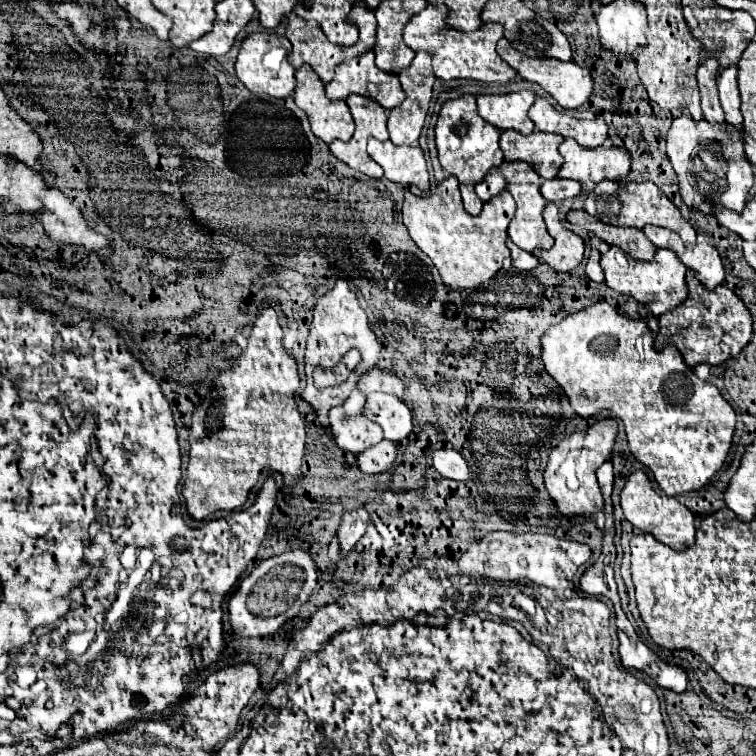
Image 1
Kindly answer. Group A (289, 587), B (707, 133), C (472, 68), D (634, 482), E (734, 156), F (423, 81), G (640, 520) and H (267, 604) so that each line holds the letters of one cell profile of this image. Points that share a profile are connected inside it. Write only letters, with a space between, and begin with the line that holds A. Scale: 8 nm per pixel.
A H
B E
C
D G
F

